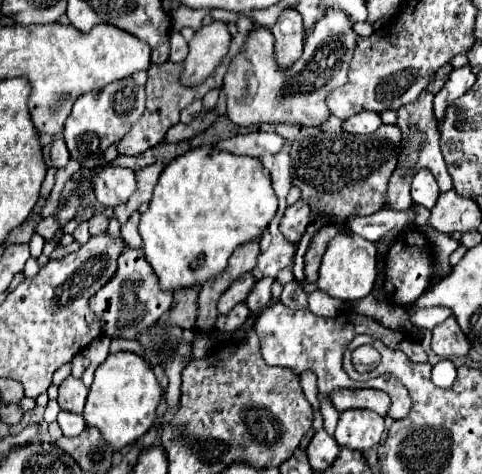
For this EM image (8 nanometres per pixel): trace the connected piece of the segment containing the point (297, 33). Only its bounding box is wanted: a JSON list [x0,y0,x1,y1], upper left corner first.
[271,8,305,68]

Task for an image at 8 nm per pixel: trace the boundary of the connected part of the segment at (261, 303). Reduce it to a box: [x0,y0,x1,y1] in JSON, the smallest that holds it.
[245,278,273,312]

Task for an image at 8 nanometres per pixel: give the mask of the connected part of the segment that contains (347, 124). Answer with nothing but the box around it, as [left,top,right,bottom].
[343,112,381,134]

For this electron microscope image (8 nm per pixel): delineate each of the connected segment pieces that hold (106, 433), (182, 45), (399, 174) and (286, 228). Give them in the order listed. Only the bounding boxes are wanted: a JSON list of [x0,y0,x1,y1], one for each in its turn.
[[83,352,163,452],[169,32,189,62],[385,92,453,210],[281,200,311,242]]

